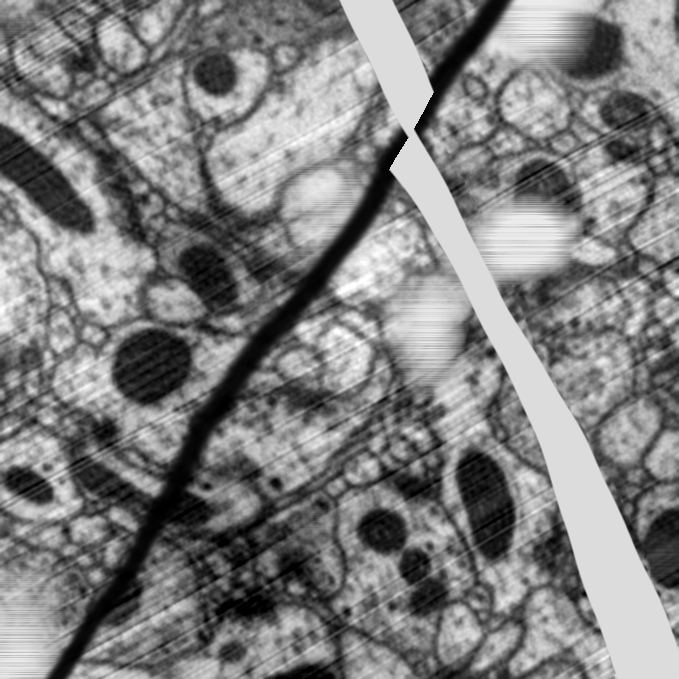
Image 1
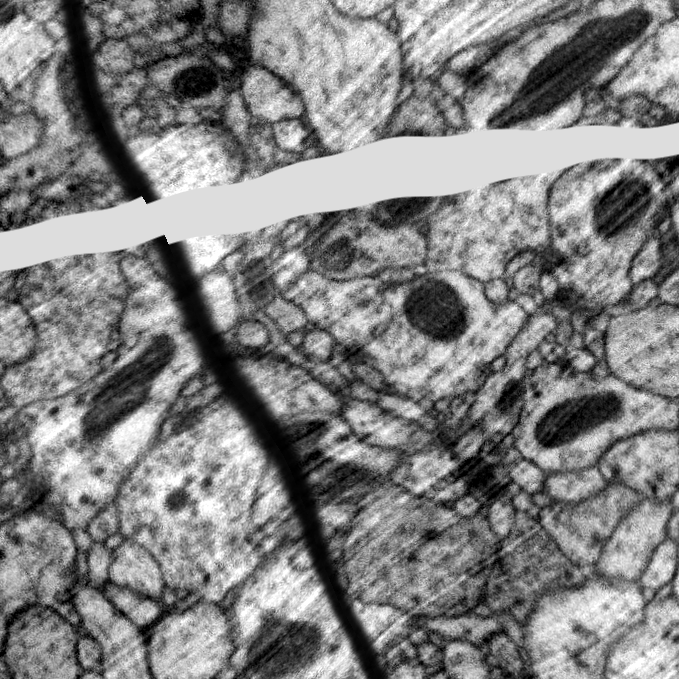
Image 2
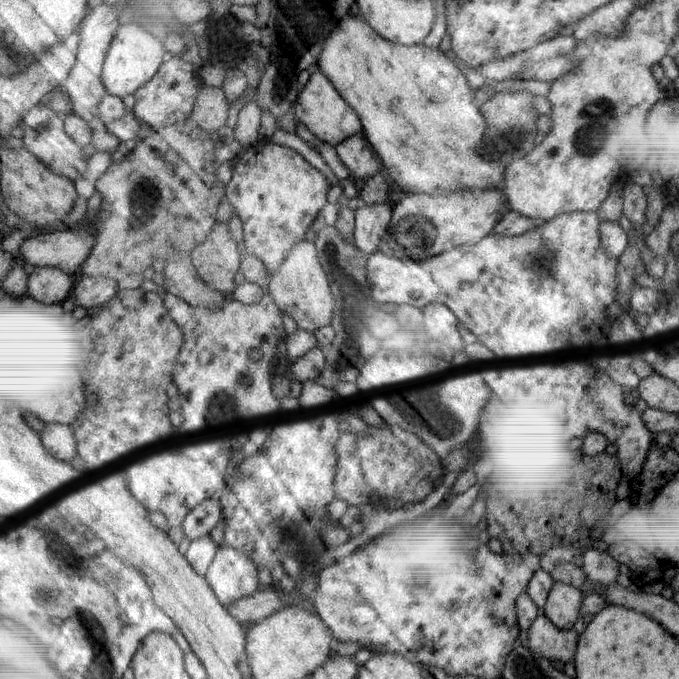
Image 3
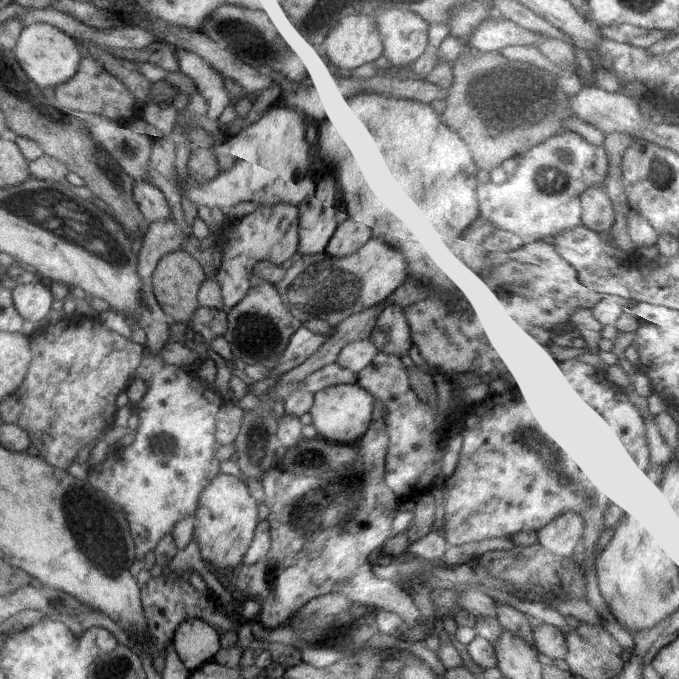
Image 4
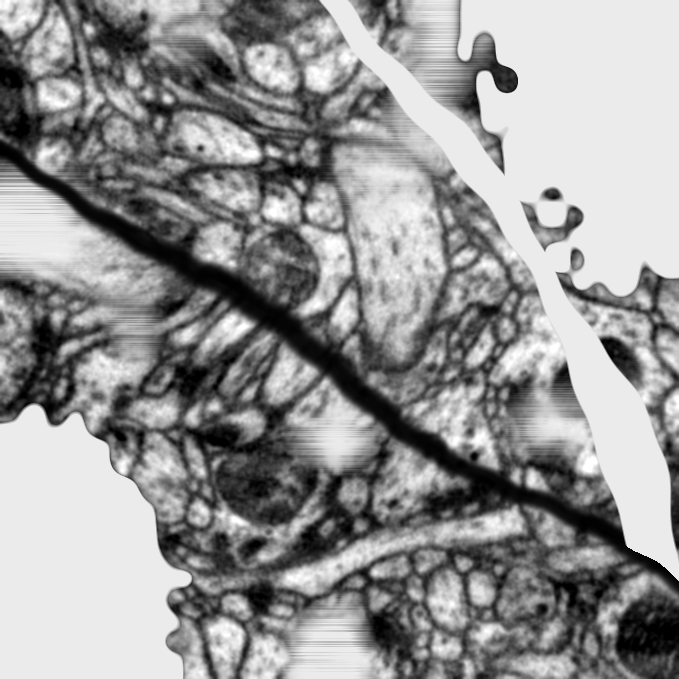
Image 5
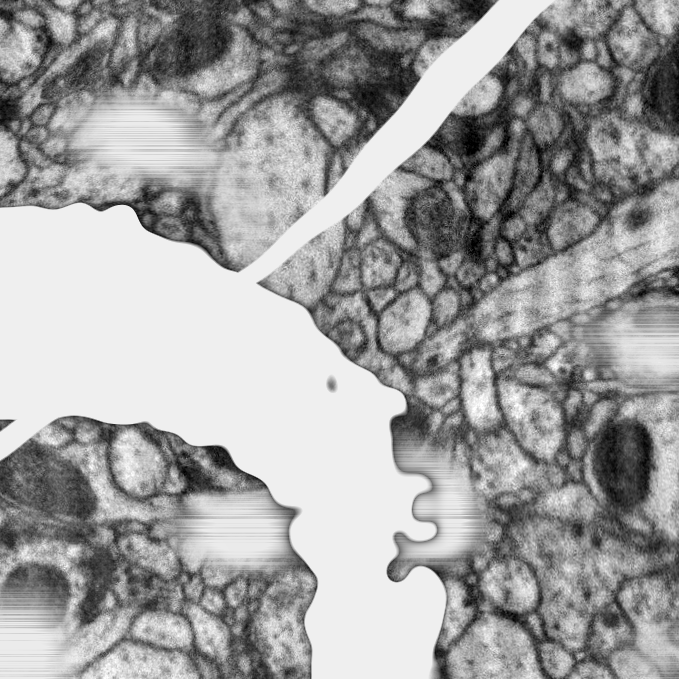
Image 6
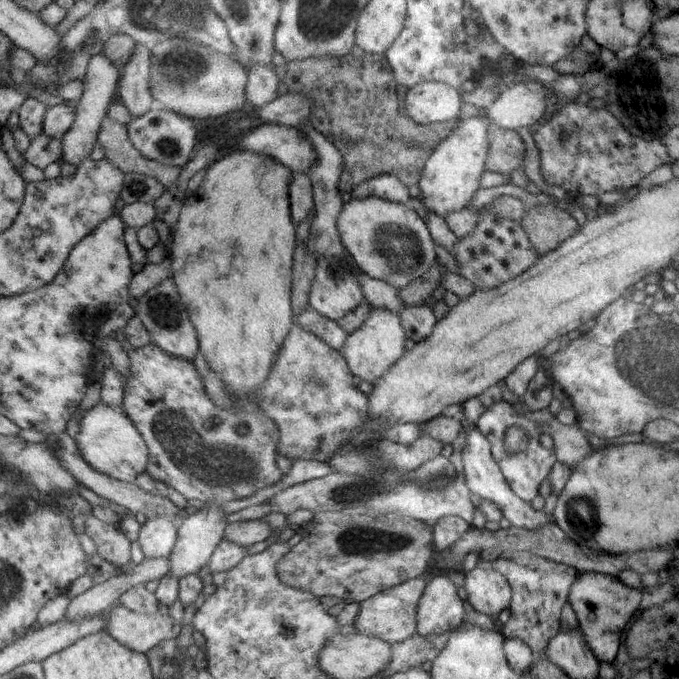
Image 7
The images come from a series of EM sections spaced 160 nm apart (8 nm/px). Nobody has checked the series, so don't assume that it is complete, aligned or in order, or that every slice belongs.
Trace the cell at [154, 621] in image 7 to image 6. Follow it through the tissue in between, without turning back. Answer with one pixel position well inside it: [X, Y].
[158, 627]

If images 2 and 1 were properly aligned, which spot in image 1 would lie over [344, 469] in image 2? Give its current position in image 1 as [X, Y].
[204, 503]

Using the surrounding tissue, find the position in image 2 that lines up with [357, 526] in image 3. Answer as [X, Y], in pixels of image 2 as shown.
[260, 544]

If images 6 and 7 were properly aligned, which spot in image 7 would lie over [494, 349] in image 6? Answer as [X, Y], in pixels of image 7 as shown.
[473, 387]

